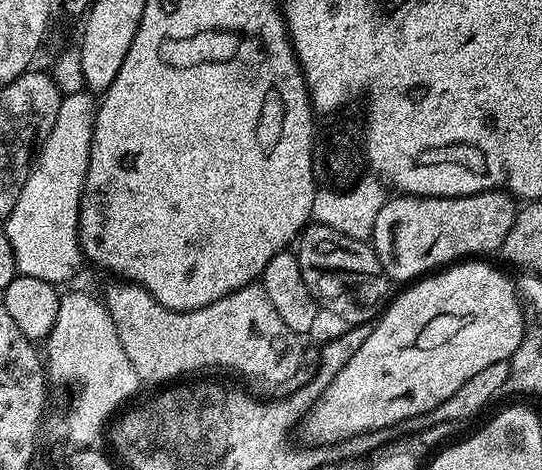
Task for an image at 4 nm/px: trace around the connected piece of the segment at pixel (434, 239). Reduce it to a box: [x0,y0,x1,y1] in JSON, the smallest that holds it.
[372,191,519,281]

